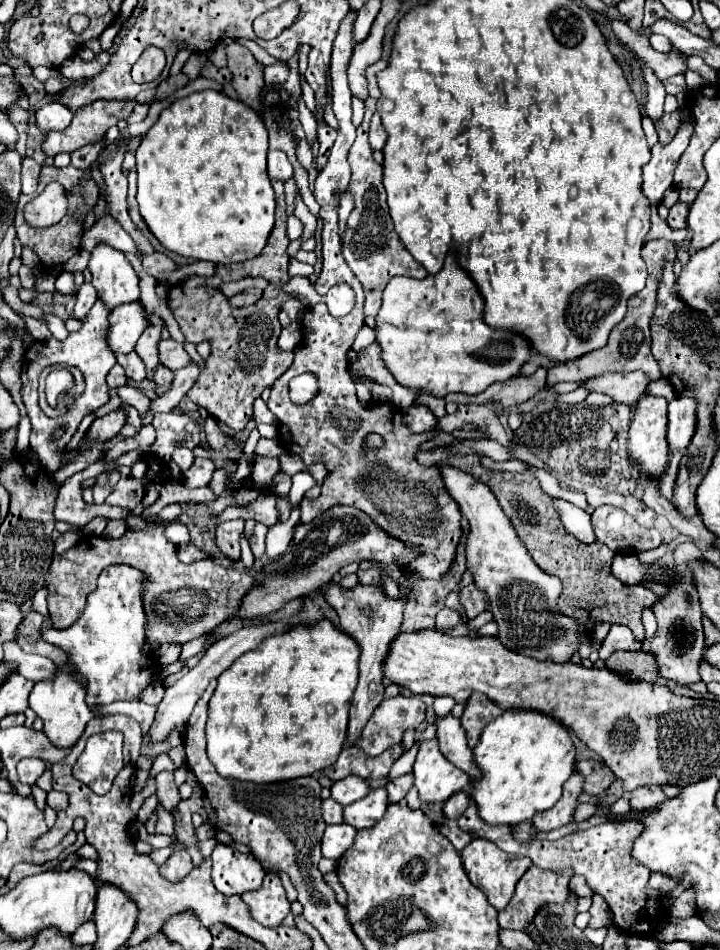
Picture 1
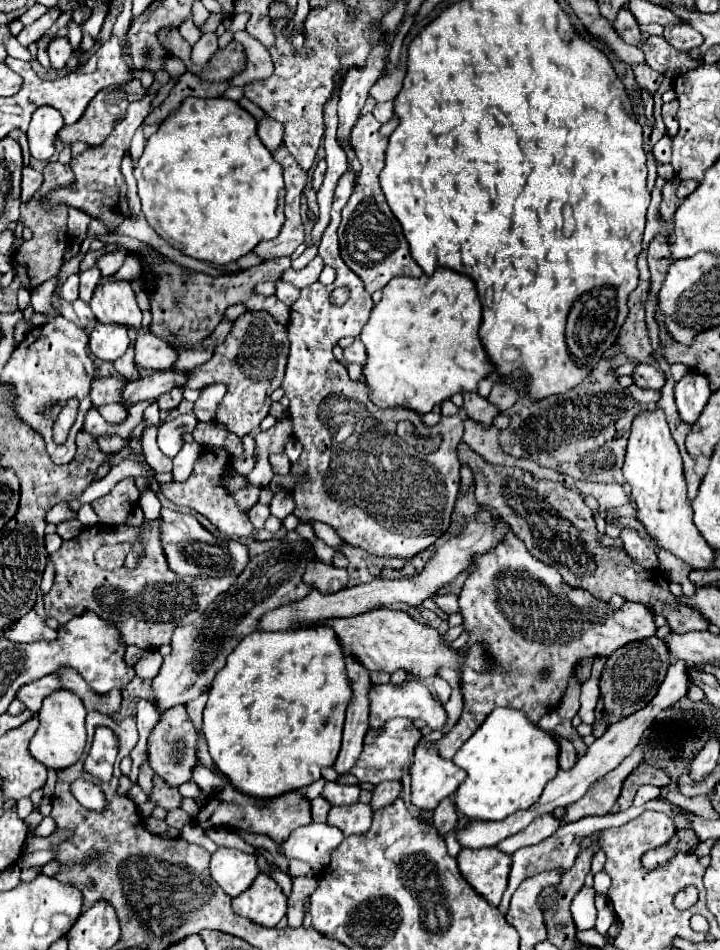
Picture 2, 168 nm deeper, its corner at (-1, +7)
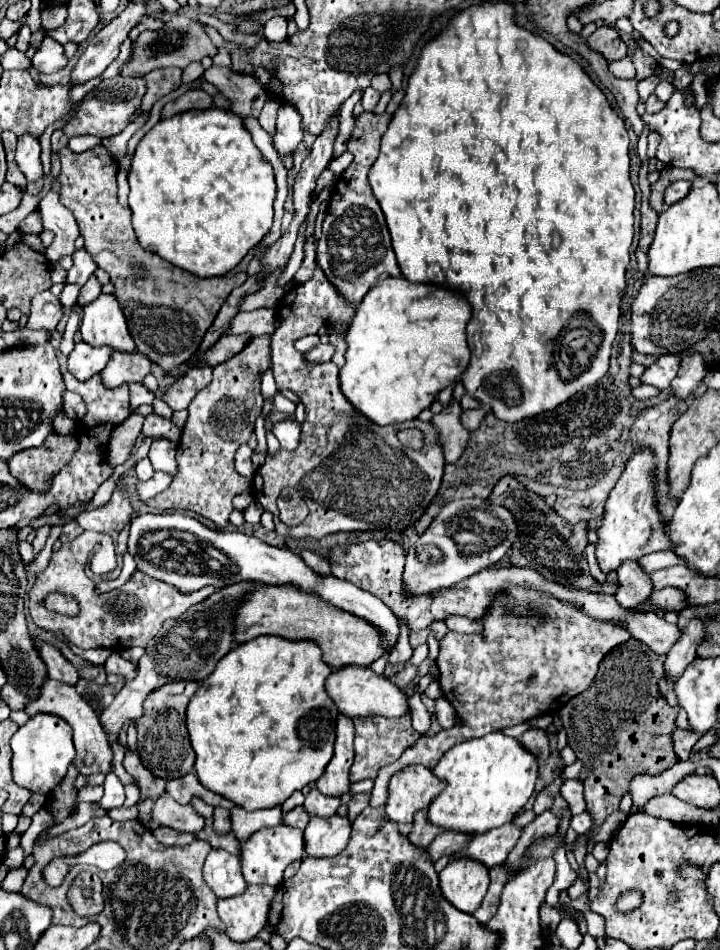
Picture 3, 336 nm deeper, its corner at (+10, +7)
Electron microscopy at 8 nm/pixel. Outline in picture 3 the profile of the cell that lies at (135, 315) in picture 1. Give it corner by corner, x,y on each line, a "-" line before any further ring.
85,342
75,344
73,352
67,358
67,370
81,382
89,380
93,374
99,374
111,356
111,348
91,348

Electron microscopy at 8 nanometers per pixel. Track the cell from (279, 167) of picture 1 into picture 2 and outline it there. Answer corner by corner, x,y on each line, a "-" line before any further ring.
266,118
266,120
260,120
258,124
260,124
258,134
260,134
262,142
270,148
270,152
284,146
284,128
280,122
276,122
274,118

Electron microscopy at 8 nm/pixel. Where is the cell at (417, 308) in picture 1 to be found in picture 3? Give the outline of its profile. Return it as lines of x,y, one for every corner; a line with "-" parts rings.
401,276
379,280
357,306
353,322
347,330
345,366
339,372
341,394
361,416
381,426
417,418
431,406
441,388
453,386
453,380
469,364
469,346
465,340
465,326
469,318
471,306
465,296
435,284
413,284

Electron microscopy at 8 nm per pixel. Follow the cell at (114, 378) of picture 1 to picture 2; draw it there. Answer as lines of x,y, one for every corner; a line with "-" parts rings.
180,414
178,418
160,424
158,426
158,446
160,446
160,450
166,456
174,458
180,452
180,448
184,446
184,438
182,436
186,432
192,434
196,424
198,424
196,416
188,416
188,414

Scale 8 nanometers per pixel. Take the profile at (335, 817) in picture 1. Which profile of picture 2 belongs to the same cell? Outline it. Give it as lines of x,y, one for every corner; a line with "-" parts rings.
322,796
314,798
314,800
312,800
312,820
314,820
314,822
326,822
330,808
332,808
332,806
328,806
328,802
322,800

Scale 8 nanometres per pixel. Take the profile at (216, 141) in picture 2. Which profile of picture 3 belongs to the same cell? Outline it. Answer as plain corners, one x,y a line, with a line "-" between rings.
217,108
189,110
189,112
177,114
173,118
159,120
137,144
137,150
135,150
135,156
133,156
133,166
131,166
131,172
129,172
129,186
131,186
129,208
133,210
133,228
135,228
135,234
139,238
139,244
147,252
153,252
153,254
161,256
163,260
173,262
173,266
187,270
187,272
193,272
195,276
201,276
201,278
223,276
229,270
233,270
247,256
247,252
253,250
263,240
263,236
271,230
271,224
273,224
273,202
275,202
275,192
277,192
273,166
261,156
261,152
257,150
257,146
251,140
251,134
245,130
241,118
235,116
233,112
229,114
229,112
223,112
223,110
217,110

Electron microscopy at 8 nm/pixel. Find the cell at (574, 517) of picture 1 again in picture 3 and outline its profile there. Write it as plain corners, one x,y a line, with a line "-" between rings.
625,562
619,570
619,588
615,599
624,608
632,608
649,600
653,584
649,574
637,562

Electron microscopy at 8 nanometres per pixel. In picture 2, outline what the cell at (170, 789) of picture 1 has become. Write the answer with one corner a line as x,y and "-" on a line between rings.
172,706
164,712
162,720
154,728
148,740
148,762
154,774
166,780
168,786
180,786
182,782
190,780
190,770
198,762
196,758
196,730
186,716
186,706

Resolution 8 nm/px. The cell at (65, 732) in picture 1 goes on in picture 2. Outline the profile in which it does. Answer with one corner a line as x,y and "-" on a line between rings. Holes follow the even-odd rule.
56,690
52,696
46,696
42,702
42,708
38,712
40,718
40,728
34,734
30,742
30,754
40,760
46,768
66,768
74,764
86,746
86,728
82,728
84,718
86,718
86,708
84,702
70,690
-
82,734
84,734
84,744
82,744

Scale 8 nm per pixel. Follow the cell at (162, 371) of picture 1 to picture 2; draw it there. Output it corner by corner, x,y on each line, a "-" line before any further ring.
176,386
176,388
168,390
168,392
164,392
164,396
160,396
160,398
158,398
160,410
176,408
176,406
180,404
180,400
182,400
182,392
184,392
184,388
182,388
182,386

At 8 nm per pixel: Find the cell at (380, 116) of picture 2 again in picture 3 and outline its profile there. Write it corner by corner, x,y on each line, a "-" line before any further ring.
367,88
367,90
363,92
363,96
361,96
361,104
363,104
363,108
365,108
367,112
371,112
371,110
377,106
379,98
381,98
381,94
379,94
377,90
373,90
373,88

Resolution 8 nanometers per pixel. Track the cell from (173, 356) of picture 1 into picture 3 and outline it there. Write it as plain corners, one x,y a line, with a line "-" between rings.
113,352
109,364
101,370
105,388
117,388
129,382
141,382
151,372
153,362
139,352

